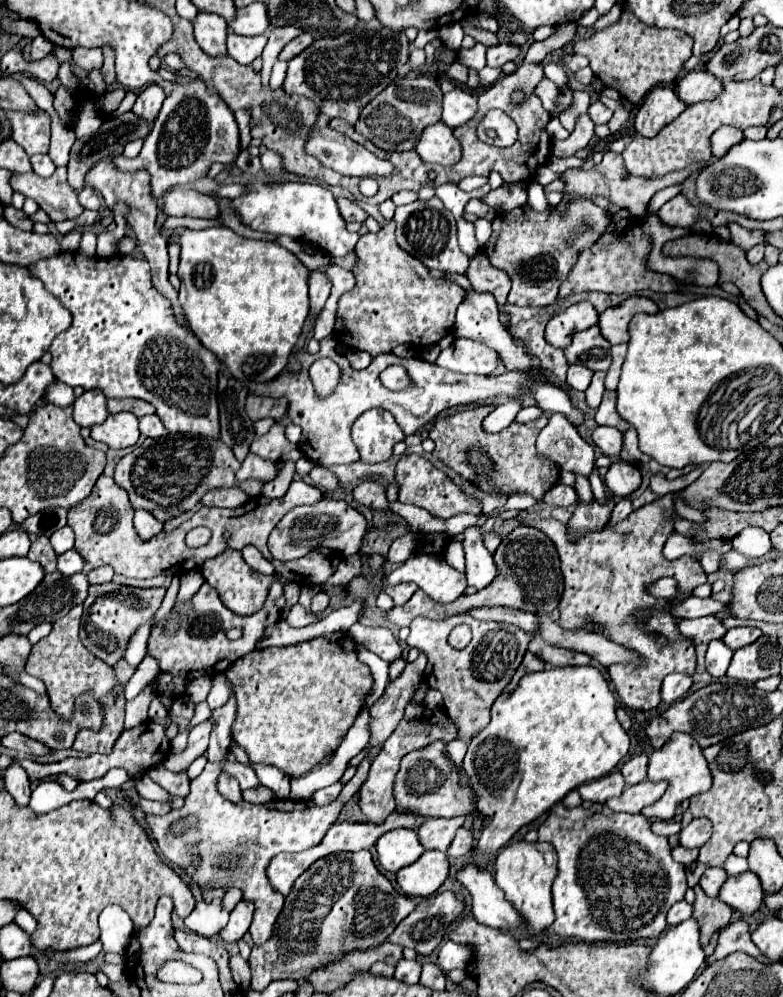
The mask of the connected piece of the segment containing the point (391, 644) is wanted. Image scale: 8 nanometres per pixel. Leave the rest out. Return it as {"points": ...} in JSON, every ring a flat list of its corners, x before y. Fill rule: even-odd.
{"points":[[354,623,350,627,350,635,354,637,356,643,364,641,368,645,368,649,372,653,376,653,380,659,384,659,386,663,392,663,402,657,402,649,400,649,396,637,392,635,392,631,388,631,384,627,364,627,360,623]]}

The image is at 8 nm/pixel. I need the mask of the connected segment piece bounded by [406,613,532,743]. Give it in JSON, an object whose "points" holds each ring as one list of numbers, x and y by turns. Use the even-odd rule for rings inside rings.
{"points":[[468,613,452,615,442,621,418,617,410,623,410,635,406,639,408,647,418,647,428,655,426,683,442,693,444,705,448,705,448,713,452,713,452,717,456,717,456,725,460,725,458,739,466,743,488,725,490,707,522,663,530,641,532,635,514,625,476,621,474,617,468,617],[460,623,472,627,472,641,466,649,454,649,446,643,450,631]]}

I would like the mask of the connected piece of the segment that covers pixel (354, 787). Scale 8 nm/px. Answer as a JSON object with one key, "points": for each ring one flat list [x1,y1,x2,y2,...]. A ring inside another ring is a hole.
{"points":[[364,759,358,765,356,775,342,787,340,795,332,803,320,807,320,805,314,805,312,801,290,801,290,799,286,801,272,799,270,803,264,803,264,805,254,805,246,801,232,803,216,791,216,777,220,775,222,765,208,761,204,771,190,783,190,795,186,797,186,805,180,811,170,811,168,815,162,815,162,817,148,815,146,823,152,829,152,835,160,851,164,853,164,857,180,865,182,869,186,869,186,873,196,883,206,887,226,887,226,889,238,887,244,893,244,899,254,903,255,911,250,933,254,943,262,945,264,941,268,941,272,933,272,925,276,923,276,917,280,915,280,909,284,905,284,897,268,885,266,867,270,859,280,851,298,853,318,845,326,835,326,831,336,823,344,803,350,801,366,783,370,765,372,765,370,759],[188,815,198,817,196,827,174,835,170,831,172,823],[194,845,200,851,200,861,202,861,200,867,194,867,192,857,188,855,188,849]]}

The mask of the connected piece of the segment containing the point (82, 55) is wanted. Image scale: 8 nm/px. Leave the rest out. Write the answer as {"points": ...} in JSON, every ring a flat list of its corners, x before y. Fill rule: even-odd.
{"points":[[72,49,72,55,74,55,74,63,84,69,86,73,94,71,94,69,100,69,102,67,102,51,100,49]]}

